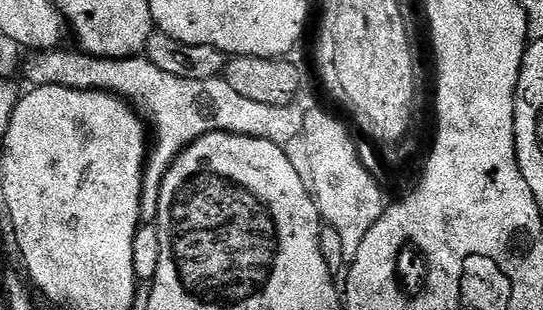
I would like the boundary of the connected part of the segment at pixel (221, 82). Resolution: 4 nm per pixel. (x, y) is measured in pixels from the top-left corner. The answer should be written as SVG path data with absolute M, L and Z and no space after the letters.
M68 48L29 52L22 61L22 74L29 81L27 84L32 87L70 87L78 91L114 93L135 106L146 118L154 134L146 169L151 180L153 177L157 183L163 182L164 174L168 172L172 162L189 145L208 133L257 137L283 147L290 139L304 132L305 110L299 109L299 104L270 106L254 103L253 100L238 95L223 76L205 81L178 79L178 75L170 75L154 67L154 63L144 55L123 57L115 61L105 57L91 57L89 53Z

